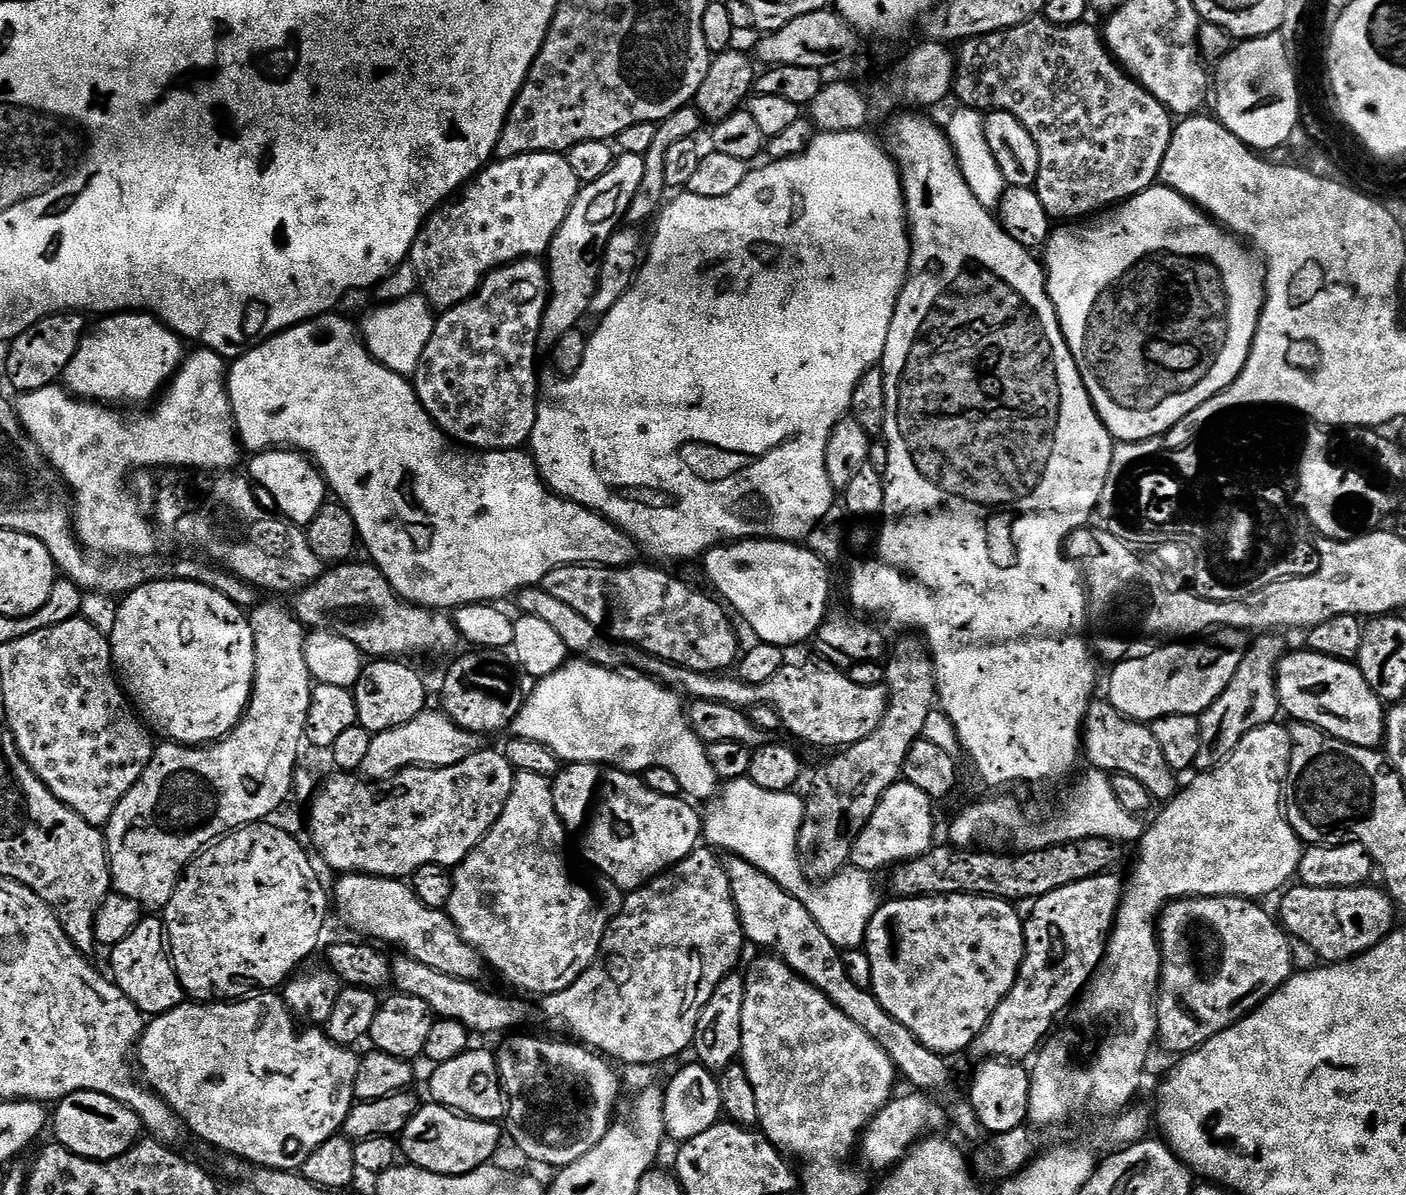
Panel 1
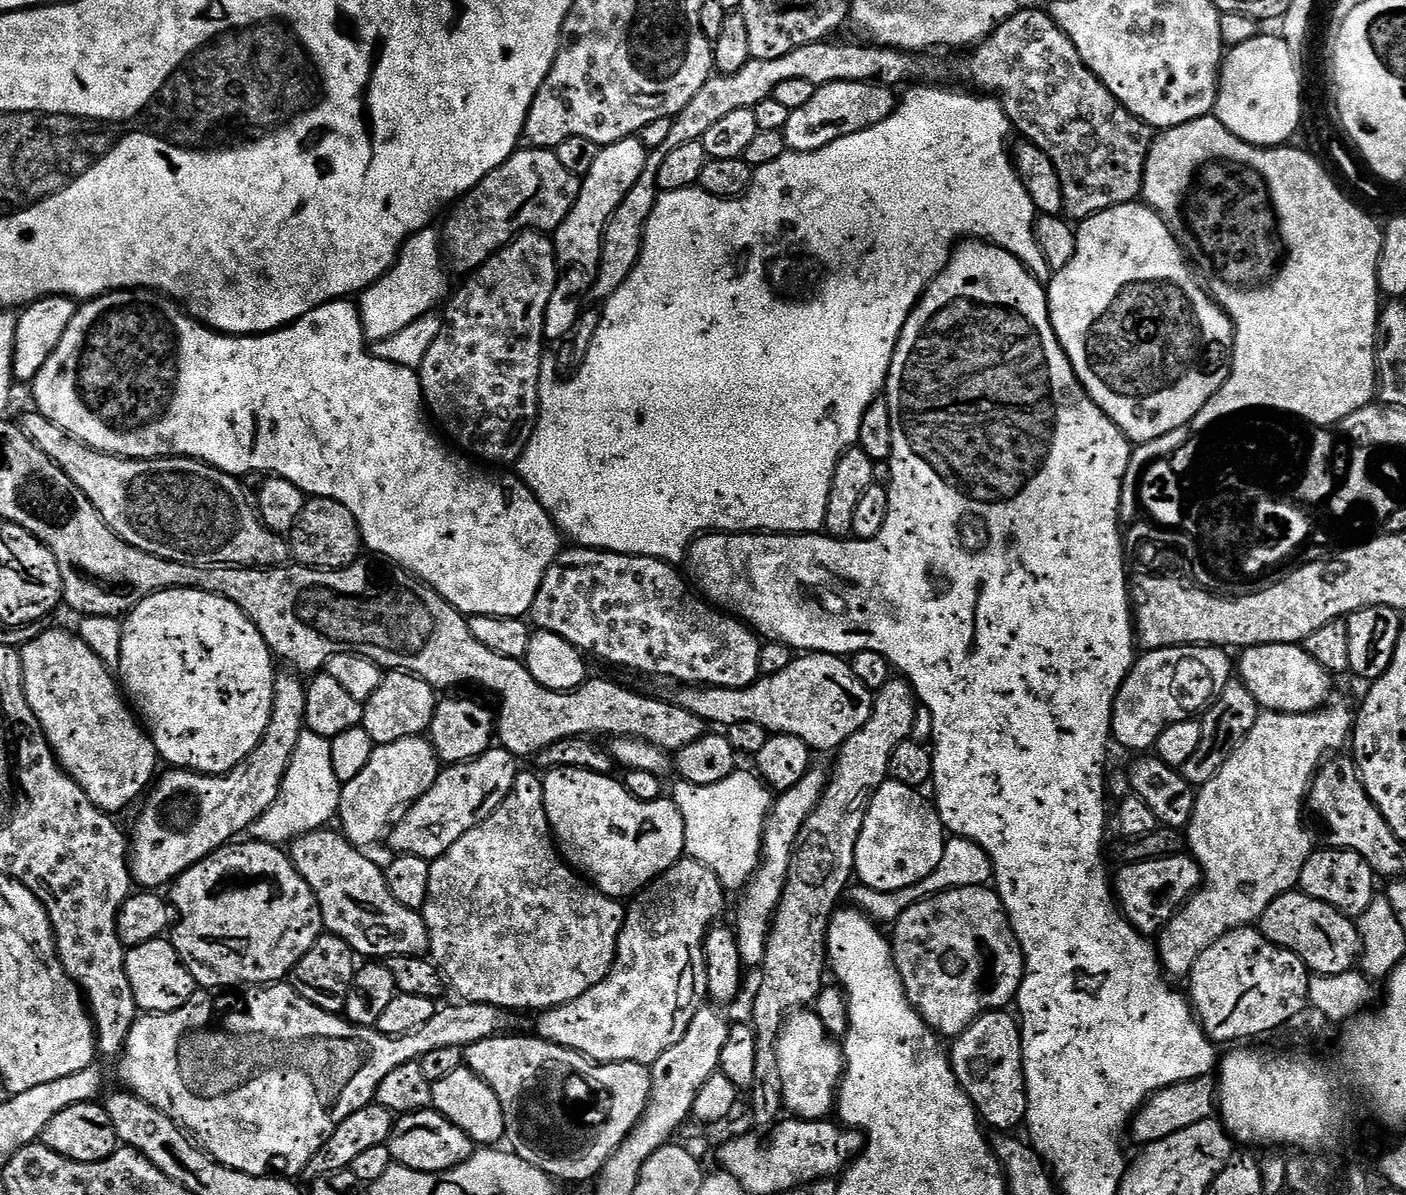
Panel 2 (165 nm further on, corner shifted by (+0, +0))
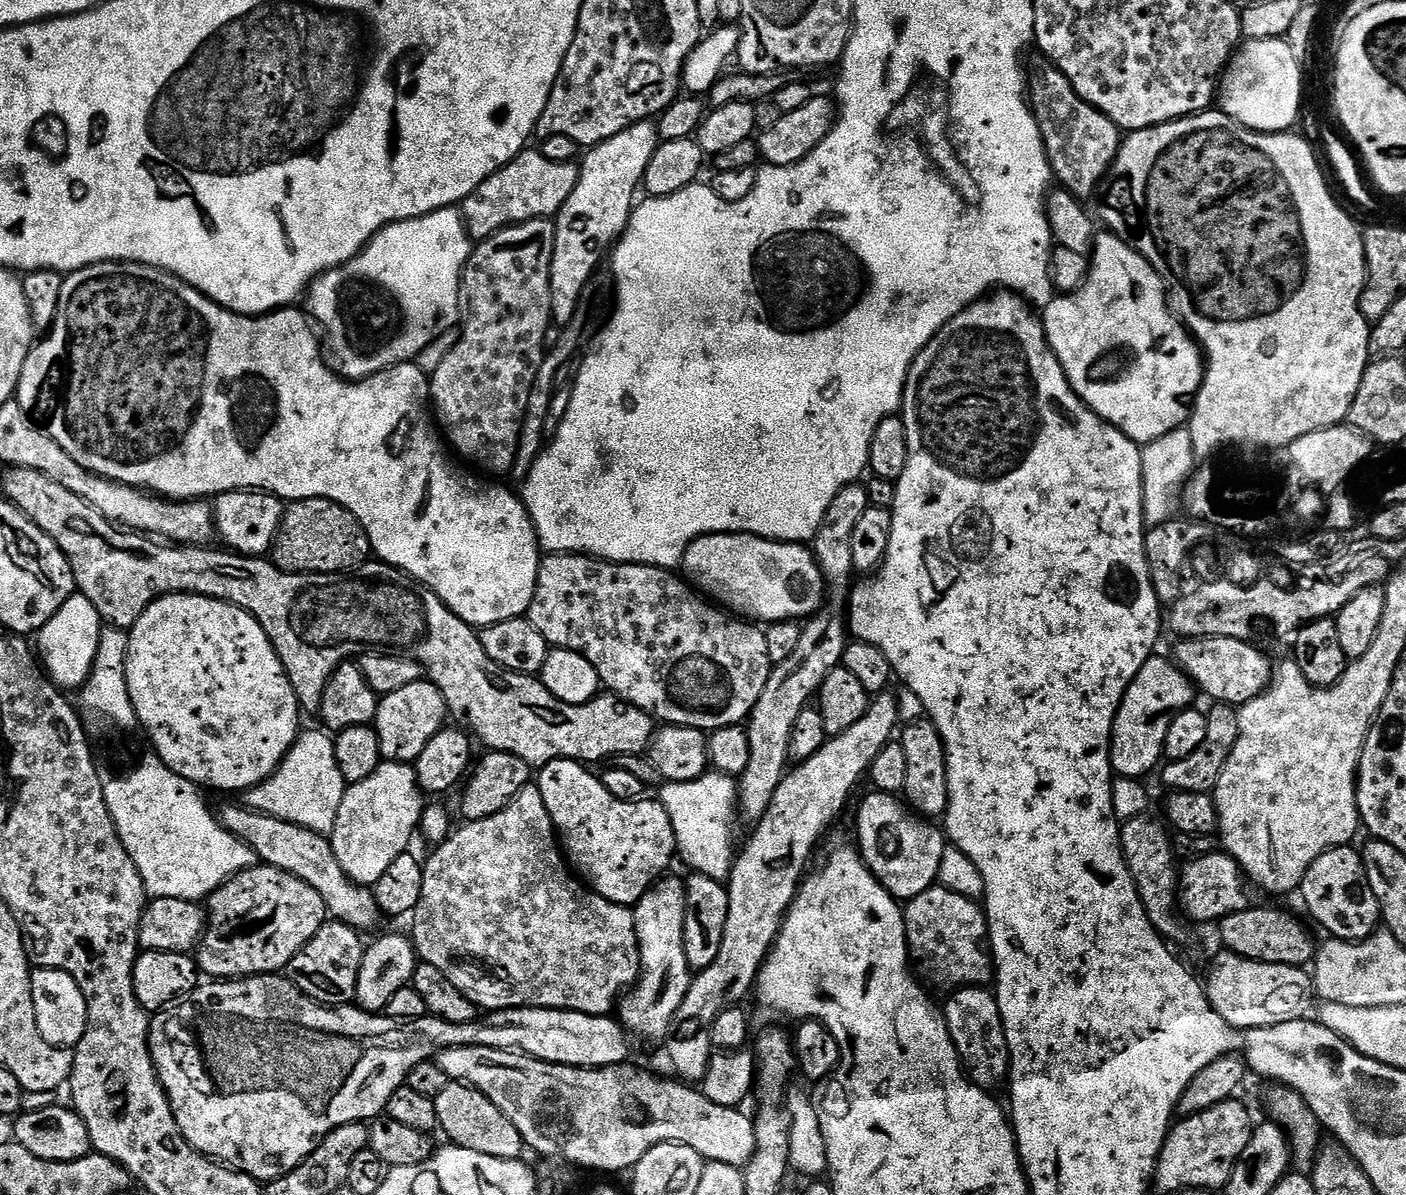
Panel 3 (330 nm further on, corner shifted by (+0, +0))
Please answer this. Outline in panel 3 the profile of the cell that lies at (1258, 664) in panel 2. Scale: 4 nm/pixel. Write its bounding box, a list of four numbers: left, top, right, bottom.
[1174,636,1274,706]

